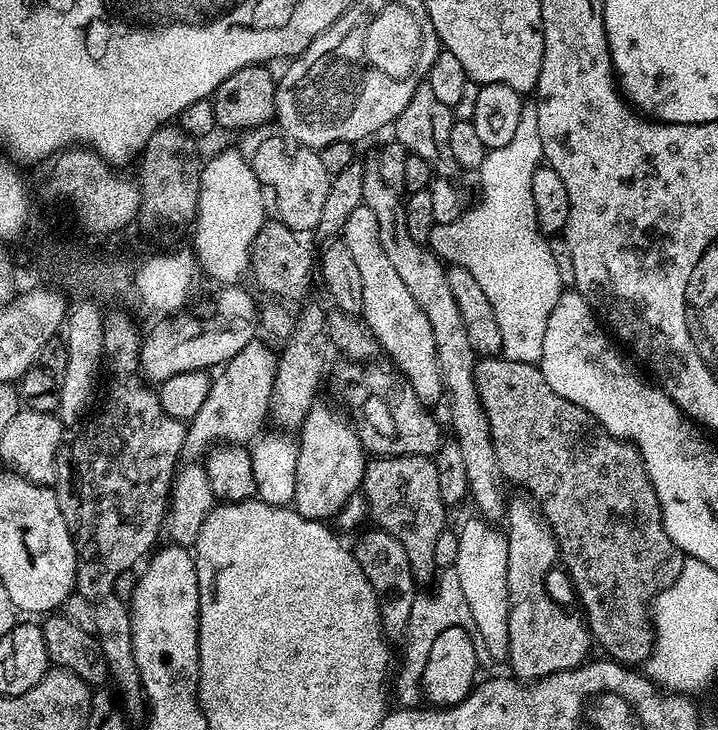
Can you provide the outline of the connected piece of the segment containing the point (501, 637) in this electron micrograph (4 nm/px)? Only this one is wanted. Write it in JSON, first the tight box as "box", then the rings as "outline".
{"box":[454,519,509,662],"outline":[[[475,519],[466,521],[458,528],[458,558],[454,567],[458,572],[462,594],[469,603],[470,614],[486,641],[489,659],[502,662],[507,659],[509,650],[508,538],[503,531],[489,527],[483,519]]]}

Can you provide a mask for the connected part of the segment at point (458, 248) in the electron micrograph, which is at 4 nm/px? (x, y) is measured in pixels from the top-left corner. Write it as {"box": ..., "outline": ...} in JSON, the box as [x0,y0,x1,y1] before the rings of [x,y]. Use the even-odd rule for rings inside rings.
{"box":[427,102,562,365],"outline":[[[528,102],[522,110],[518,130],[514,130],[514,138],[510,138],[506,146],[498,146],[484,153],[484,161],[478,169],[480,184],[484,187],[484,197],[473,208],[471,205],[461,212],[454,223],[437,224],[427,243],[427,247],[437,254],[442,254],[445,261],[452,260],[448,262],[468,268],[470,274],[474,274],[478,286],[482,286],[486,298],[490,298],[490,306],[494,306],[494,318],[498,318],[498,330],[502,330],[500,351],[503,359],[535,365],[539,365],[542,358],[542,338],[546,338],[546,322],[550,318],[550,310],[554,310],[562,291],[551,246],[542,235],[540,227],[536,225],[532,179],[543,160],[544,151],[542,138],[538,134],[536,105]]]}

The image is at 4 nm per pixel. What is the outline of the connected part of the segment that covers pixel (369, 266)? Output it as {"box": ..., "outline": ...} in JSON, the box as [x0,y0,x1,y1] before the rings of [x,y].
{"box":[342,203,444,406],"outline":[[[362,203],[351,211],[342,239],[358,265],[358,275],[362,277],[362,319],[371,330],[379,351],[385,352],[396,363],[393,364],[395,371],[408,381],[421,404],[433,406],[439,400],[441,403],[444,383],[438,366],[438,354],[434,350],[434,333],[430,331],[426,314],[418,310],[418,302],[414,302],[410,290],[406,290],[394,266],[390,266],[390,258],[386,258],[386,250],[382,250],[382,241],[378,239],[378,221],[370,206]]]}

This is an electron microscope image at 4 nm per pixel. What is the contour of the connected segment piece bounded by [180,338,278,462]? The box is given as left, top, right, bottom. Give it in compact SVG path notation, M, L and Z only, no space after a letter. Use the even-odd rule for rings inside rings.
M253 338L234 358L223 365L224 380L213 379L208 386L206 402L202 402L202 410L187 421L188 433L180 451L181 457L188 462L201 459L213 446L226 444L247 445L261 435L260 427L264 419L269 419L271 391L274 390L277 353L271 352L259 339Z

